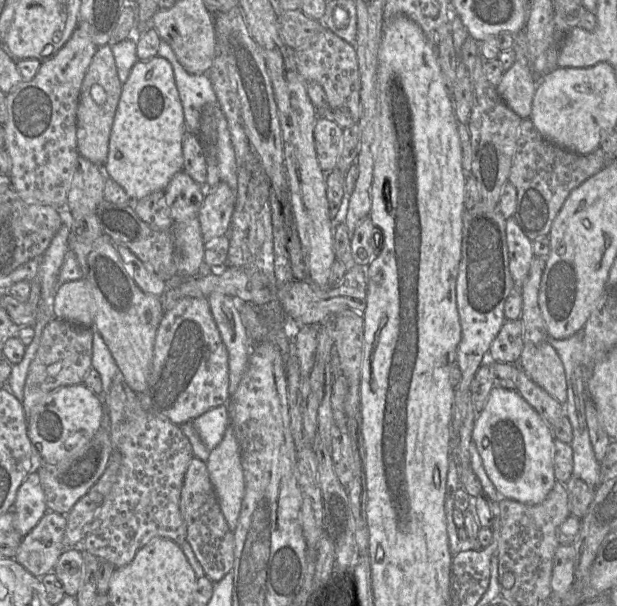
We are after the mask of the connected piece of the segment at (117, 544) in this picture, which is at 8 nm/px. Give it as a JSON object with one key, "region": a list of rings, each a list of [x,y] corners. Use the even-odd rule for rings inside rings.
{"region":[[[120,370],[105,395],[105,412],[109,414],[113,450],[121,453],[122,464],[108,497],[84,535],[80,549],[119,568],[129,564],[136,552],[155,537],[171,539],[178,545],[186,540],[187,529],[179,501],[185,472],[194,456],[180,425],[146,411]]]}

